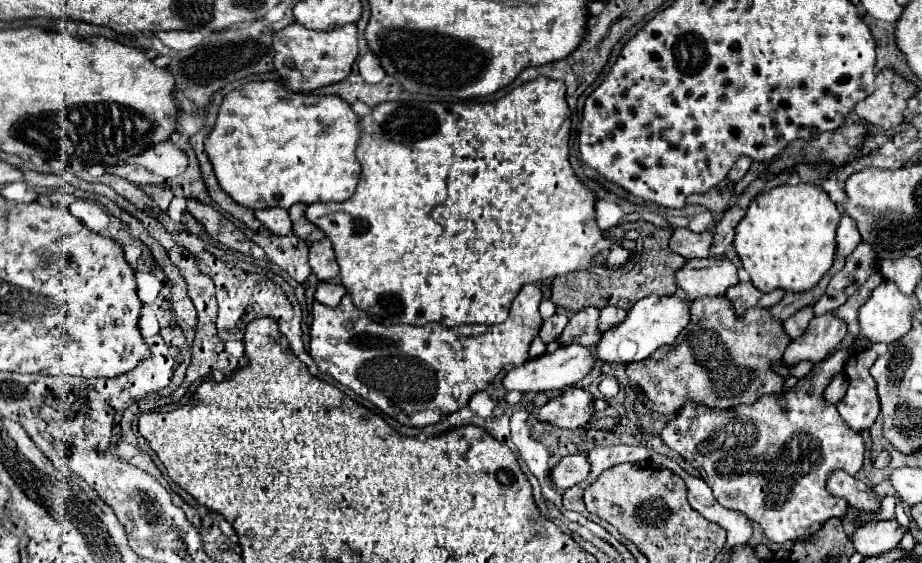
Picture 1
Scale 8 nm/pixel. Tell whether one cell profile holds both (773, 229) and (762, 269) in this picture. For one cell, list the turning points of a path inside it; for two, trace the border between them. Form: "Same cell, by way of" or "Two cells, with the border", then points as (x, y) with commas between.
Same cell, by way of (768, 250)

